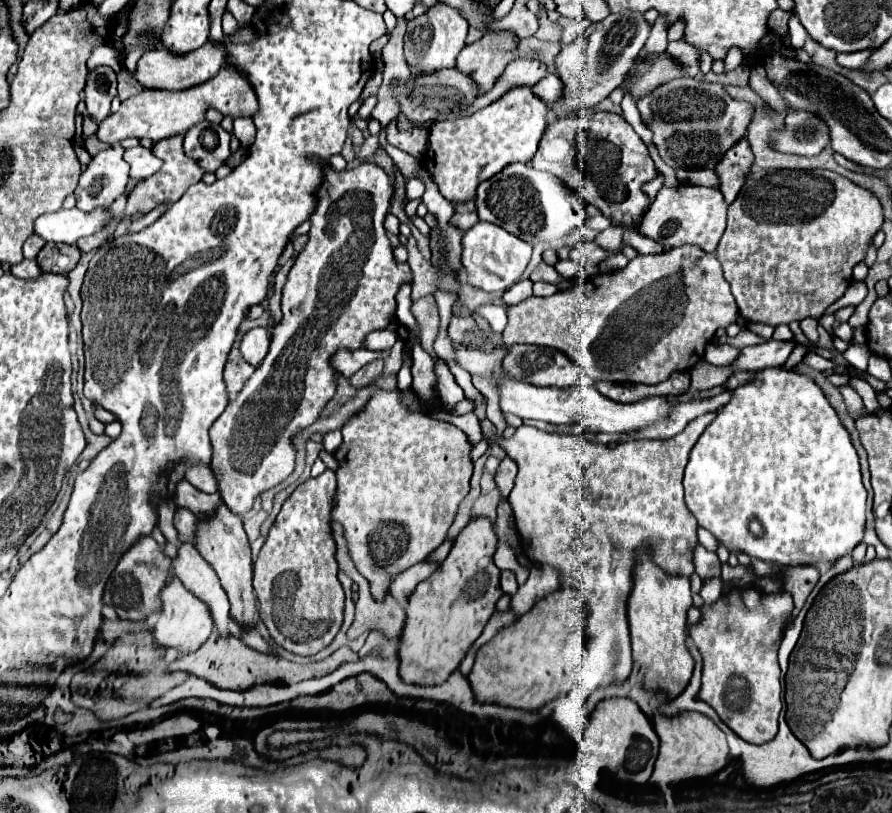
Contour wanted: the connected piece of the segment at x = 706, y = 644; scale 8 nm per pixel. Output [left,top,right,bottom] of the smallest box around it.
[688,587,794,745]

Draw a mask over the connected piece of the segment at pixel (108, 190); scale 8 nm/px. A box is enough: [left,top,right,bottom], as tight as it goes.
[74,145,130,211]

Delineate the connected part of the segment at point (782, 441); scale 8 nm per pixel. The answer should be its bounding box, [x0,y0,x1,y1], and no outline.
[684,367,866,565]

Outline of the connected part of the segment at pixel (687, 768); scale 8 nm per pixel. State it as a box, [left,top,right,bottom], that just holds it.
[652,711,728,785]

